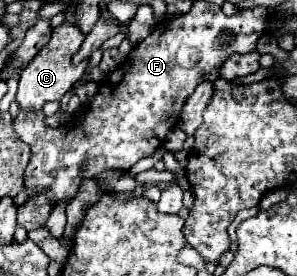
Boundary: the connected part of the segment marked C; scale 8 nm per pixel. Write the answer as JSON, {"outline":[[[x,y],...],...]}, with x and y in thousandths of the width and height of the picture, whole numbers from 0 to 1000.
{"outline":[[[219,76],[178,105],[172,149],[104,214],[104,228],[71,264],[64,322],[57,322],[57,366],[64,366],[71,395],[138,395],[145,373],[158,373],[158,366],[205,366],[205,351],[279,279],[279,264],[300,236],[300,214],[286,214],[286,228],[266,228],[266,236],[239,228],[239,214],[266,185],[279,141],[286,141],[279,112],[232,76]]]}

